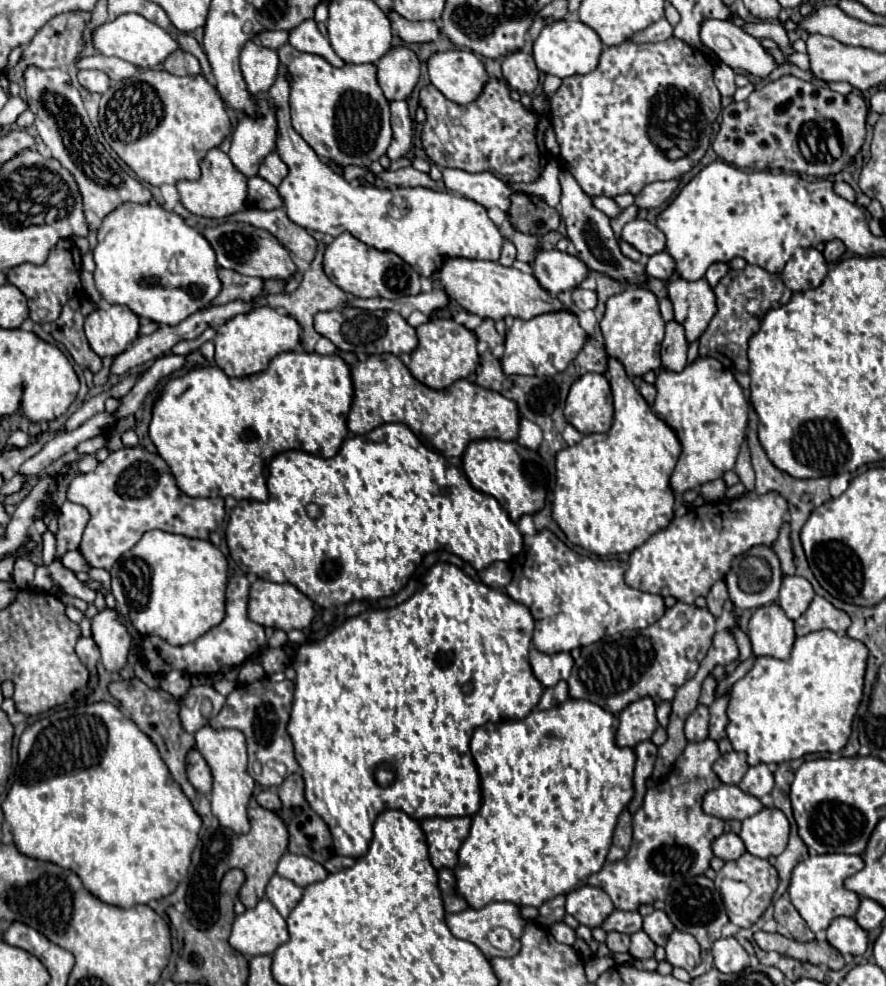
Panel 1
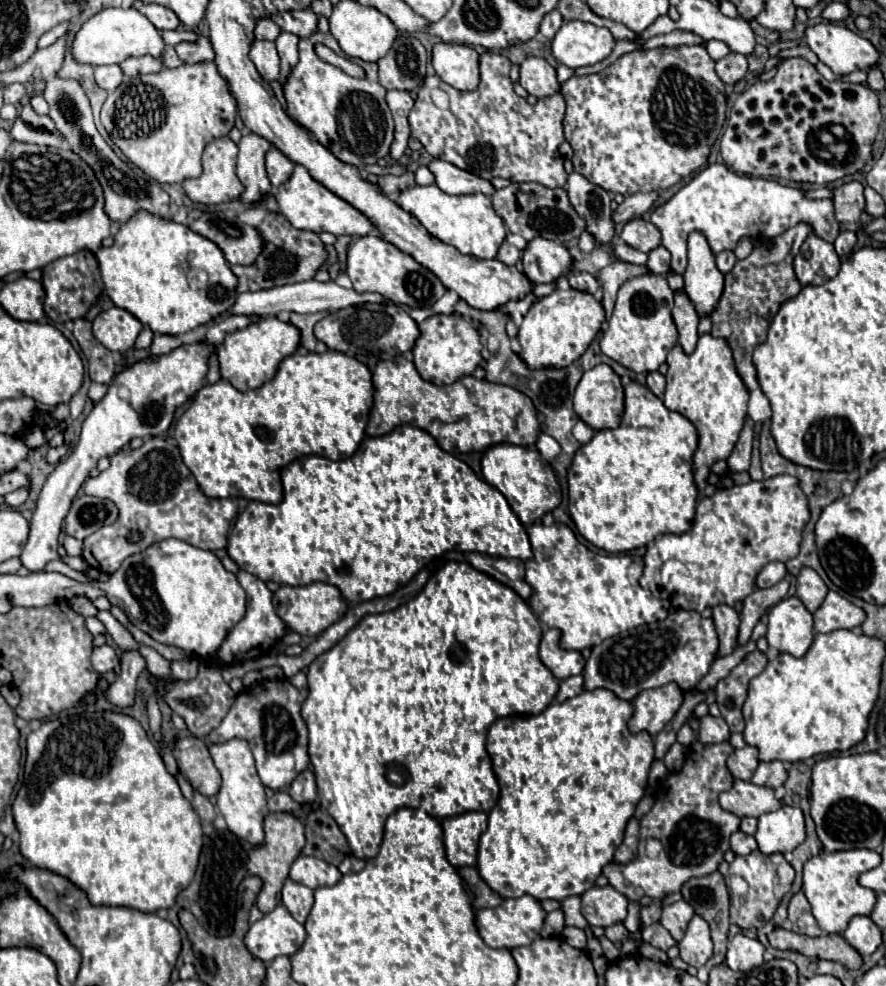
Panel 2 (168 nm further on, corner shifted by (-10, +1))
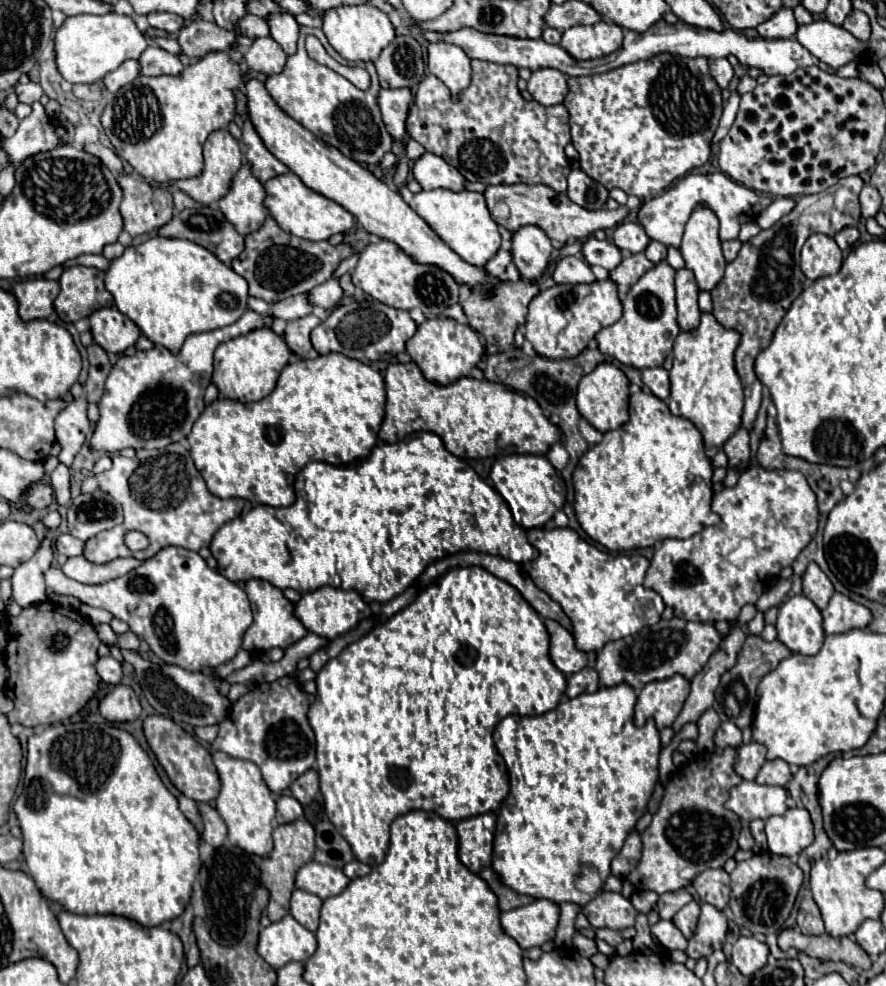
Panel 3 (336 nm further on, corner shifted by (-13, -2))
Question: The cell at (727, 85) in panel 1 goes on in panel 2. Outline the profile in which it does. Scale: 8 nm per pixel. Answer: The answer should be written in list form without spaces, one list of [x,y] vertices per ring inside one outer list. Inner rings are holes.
[[[728,54],[716,62],[716,74],[724,84],[736,84],[748,72],[748,60],[740,54]]]

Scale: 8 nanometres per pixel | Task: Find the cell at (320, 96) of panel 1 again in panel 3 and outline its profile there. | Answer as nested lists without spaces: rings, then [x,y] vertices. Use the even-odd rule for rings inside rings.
[[[301,27],[297,53],[287,57],[287,65],[279,75],[267,75],[265,89],[289,117],[293,117],[313,135],[331,143],[335,149],[339,149],[343,155],[357,163],[363,161],[367,165],[375,165],[383,159],[387,151],[391,151],[391,135],[387,133],[385,123],[379,115],[379,107],[375,103],[375,95],[381,89],[375,67],[371,61],[361,63],[361,67],[367,69],[371,75],[371,87],[367,91],[361,91],[339,73],[315,63],[305,51],[305,37],[309,33],[317,35],[317,31],[319,29]]]

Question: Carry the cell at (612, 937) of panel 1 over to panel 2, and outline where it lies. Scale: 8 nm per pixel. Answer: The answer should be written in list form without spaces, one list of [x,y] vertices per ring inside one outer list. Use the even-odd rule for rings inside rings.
[[[620,922],[620,924],[614,924],[614,926],[608,926],[606,928],[606,938],[610,940],[610,942],[624,942],[626,938],[628,938],[628,930],[626,930],[626,926]]]

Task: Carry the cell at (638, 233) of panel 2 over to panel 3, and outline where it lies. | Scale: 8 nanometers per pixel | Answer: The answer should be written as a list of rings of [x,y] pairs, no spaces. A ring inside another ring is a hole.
[[[619,223],[613,231],[613,243],[625,253],[645,251],[649,241],[651,239],[643,231],[643,227],[639,227],[639,223]]]

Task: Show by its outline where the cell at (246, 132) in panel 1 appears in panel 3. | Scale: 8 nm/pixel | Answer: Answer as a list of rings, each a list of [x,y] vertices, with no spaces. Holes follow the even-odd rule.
[[[245,163],[231,179],[229,191],[219,199],[219,209],[223,211],[225,219],[235,227],[237,233],[249,235],[257,231],[265,217],[267,207],[263,205],[265,189],[263,185],[251,175],[249,163]]]

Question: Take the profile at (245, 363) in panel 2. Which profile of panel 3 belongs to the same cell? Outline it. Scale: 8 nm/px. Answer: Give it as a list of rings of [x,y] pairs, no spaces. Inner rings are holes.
[[[267,329],[251,331],[247,335],[239,335],[217,347],[211,381],[219,389],[221,397],[241,401],[241,403],[253,403],[267,397],[275,389],[279,373],[287,365],[289,355],[291,351],[283,343],[281,335],[275,335],[273,331]]]

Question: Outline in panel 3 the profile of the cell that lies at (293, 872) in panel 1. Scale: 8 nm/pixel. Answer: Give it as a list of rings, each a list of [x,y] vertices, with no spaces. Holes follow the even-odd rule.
[[[309,861],[297,871],[295,885],[301,891],[319,895],[321,899],[329,899],[333,895],[339,895],[349,885],[349,877],[345,877],[341,869],[317,861]]]

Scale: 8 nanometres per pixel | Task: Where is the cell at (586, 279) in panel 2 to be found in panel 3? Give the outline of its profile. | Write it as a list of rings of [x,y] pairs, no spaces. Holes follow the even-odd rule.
[[[563,257],[557,261],[553,269],[553,281],[555,283],[591,283],[595,281],[595,275],[591,267],[581,257]]]

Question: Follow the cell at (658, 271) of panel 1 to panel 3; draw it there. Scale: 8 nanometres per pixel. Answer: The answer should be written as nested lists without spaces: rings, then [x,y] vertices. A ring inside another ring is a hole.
[[[651,241],[651,243],[647,245],[647,249],[645,249],[645,255],[647,255],[647,259],[651,259],[653,263],[659,263],[659,259],[665,259],[665,257],[667,257],[667,247],[665,247],[663,243],[659,243],[659,241]]]

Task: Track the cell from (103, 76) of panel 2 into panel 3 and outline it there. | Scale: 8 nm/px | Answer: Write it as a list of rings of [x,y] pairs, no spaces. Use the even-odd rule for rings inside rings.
[[[127,59],[127,61],[123,61],[115,71],[107,73],[107,75],[103,77],[103,83],[105,83],[105,87],[107,87],[109,91],[117,91],[119,87],[131,83],[131,81],[139,75],[139,71],[141,71],[139,61],[137,61],[137,59]]]

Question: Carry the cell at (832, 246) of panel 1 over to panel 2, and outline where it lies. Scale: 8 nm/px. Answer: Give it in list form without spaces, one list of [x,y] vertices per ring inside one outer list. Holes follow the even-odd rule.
[[[844,230],[844,232],[838,234],[838,238],[834,242],[834,248],[836,248],[840,258],[846,258],[846,256],[852,254],[854,244],[856,244],[856,234],[852,230]]]

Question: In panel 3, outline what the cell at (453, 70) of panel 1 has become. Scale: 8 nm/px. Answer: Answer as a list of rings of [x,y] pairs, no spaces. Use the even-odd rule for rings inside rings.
[[[433,43],[427,49],[427,67],[451,91],[463,91],[471,83],[471,65],[461,47],[449,43]]]

